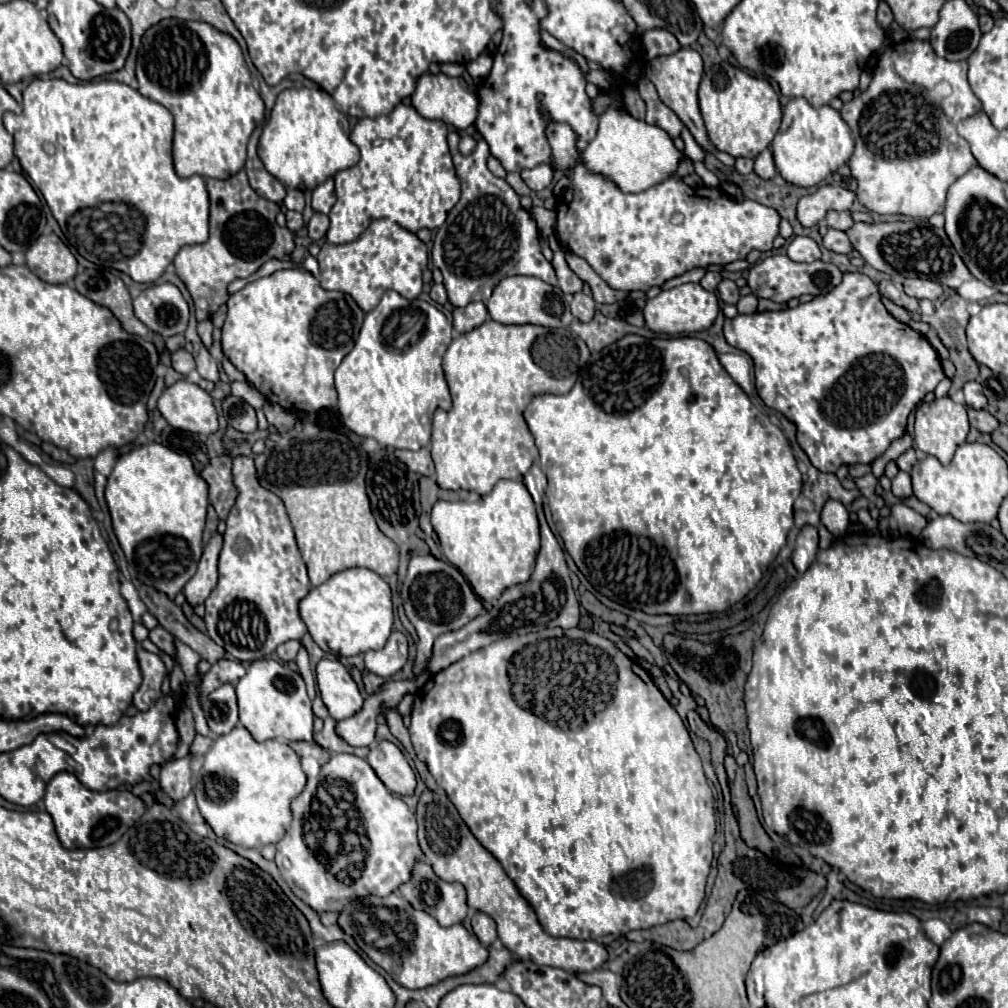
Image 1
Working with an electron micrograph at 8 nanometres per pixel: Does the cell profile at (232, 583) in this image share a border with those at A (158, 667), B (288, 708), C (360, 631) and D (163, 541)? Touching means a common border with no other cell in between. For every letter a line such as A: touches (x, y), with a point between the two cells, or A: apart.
A: apart
B: touches (260, 659)
C: touches (300, 613)
D: apart

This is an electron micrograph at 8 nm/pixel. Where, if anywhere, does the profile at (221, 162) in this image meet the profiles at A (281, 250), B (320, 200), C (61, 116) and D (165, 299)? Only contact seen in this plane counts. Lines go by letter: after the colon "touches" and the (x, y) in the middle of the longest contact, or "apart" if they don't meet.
A: touches (226, 177)
B: apart
C: touches (173, 134)
D: apart

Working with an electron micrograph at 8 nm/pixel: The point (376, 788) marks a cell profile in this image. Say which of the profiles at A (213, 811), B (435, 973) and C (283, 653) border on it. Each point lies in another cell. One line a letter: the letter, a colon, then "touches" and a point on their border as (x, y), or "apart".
A: touches (291, 811)
B: touches (368, 895)
C: apart

